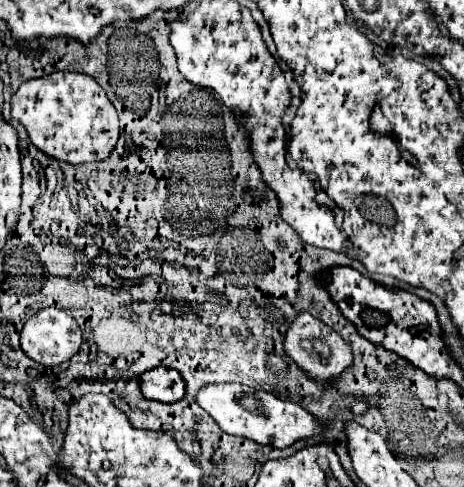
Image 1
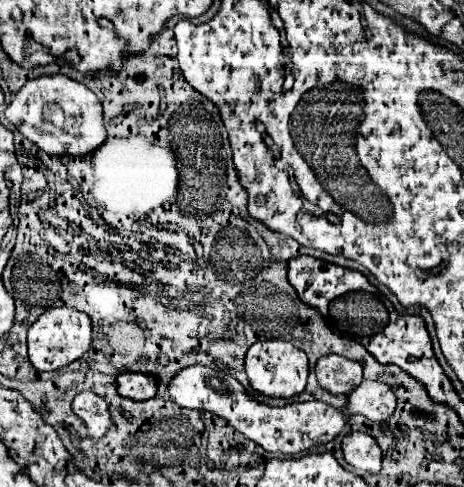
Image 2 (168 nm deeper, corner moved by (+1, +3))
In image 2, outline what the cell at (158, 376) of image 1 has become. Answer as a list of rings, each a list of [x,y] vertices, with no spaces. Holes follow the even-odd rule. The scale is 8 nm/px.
[[[125,372],[117,376],[119,394],[131,400],[149,400],[157,392],[157,380],[147,374],[133,374]]]

